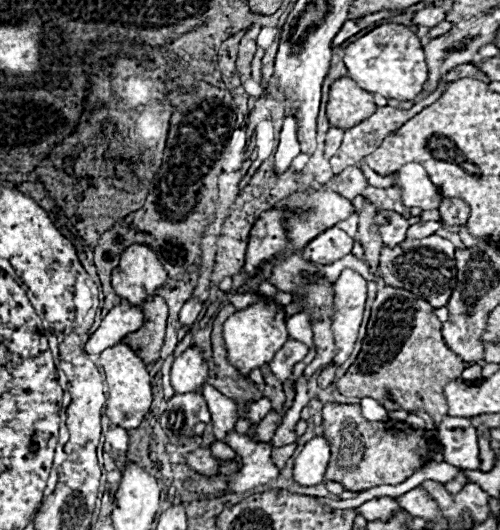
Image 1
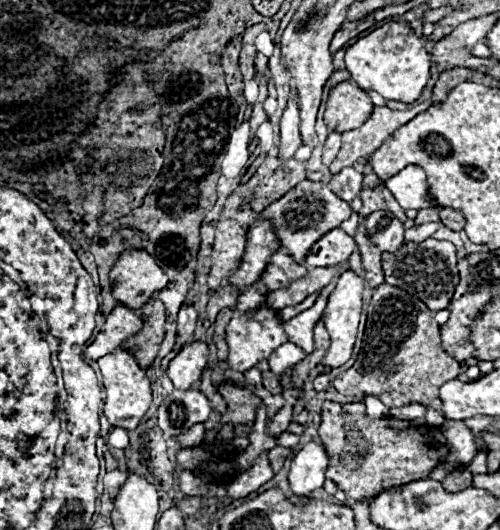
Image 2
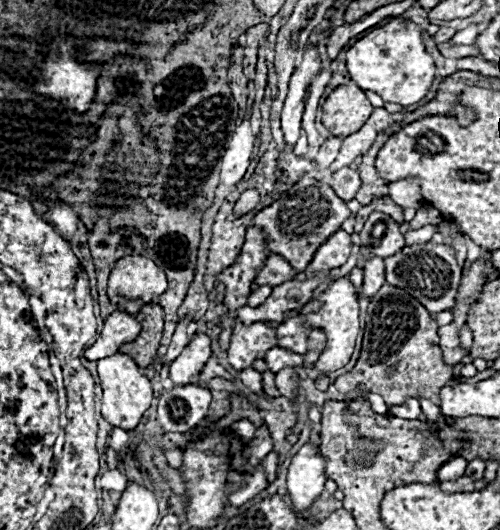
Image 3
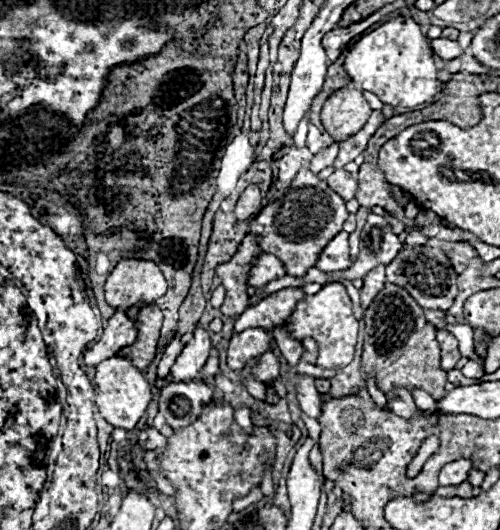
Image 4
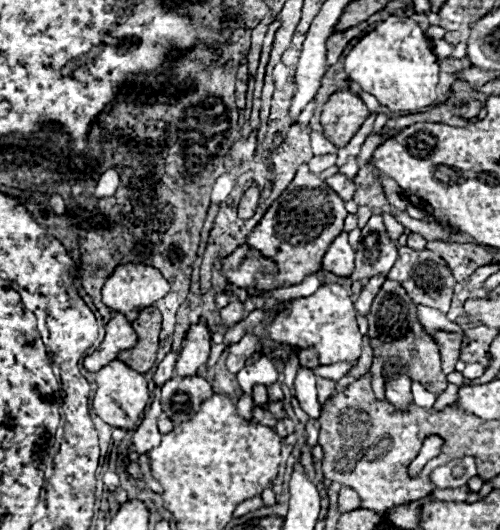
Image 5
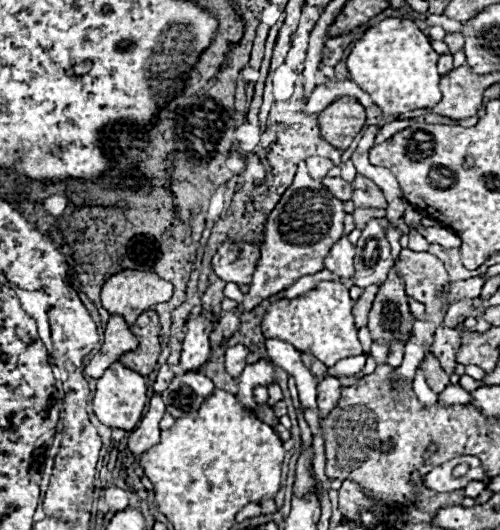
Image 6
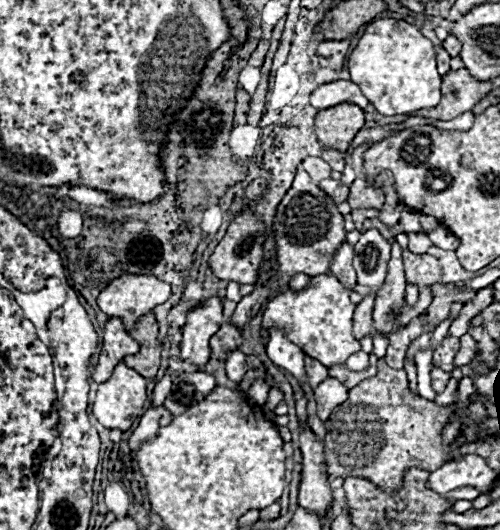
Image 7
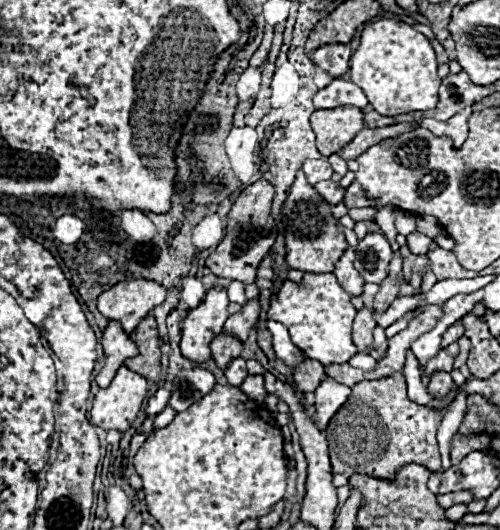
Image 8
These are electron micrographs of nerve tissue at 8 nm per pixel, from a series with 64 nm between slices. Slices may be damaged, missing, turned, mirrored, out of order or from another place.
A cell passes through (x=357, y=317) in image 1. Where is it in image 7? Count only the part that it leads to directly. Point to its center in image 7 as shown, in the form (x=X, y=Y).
(x=319, y=318)

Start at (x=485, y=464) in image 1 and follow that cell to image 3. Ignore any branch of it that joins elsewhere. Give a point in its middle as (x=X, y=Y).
(x=476, y=468)

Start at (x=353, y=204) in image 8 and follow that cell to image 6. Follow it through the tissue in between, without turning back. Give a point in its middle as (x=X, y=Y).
(x=366, y=195)

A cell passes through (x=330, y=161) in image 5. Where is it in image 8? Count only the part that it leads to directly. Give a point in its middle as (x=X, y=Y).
(x=316, y=171)

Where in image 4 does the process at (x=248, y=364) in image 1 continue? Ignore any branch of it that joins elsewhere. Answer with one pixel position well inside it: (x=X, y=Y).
(x=252, y=343)

